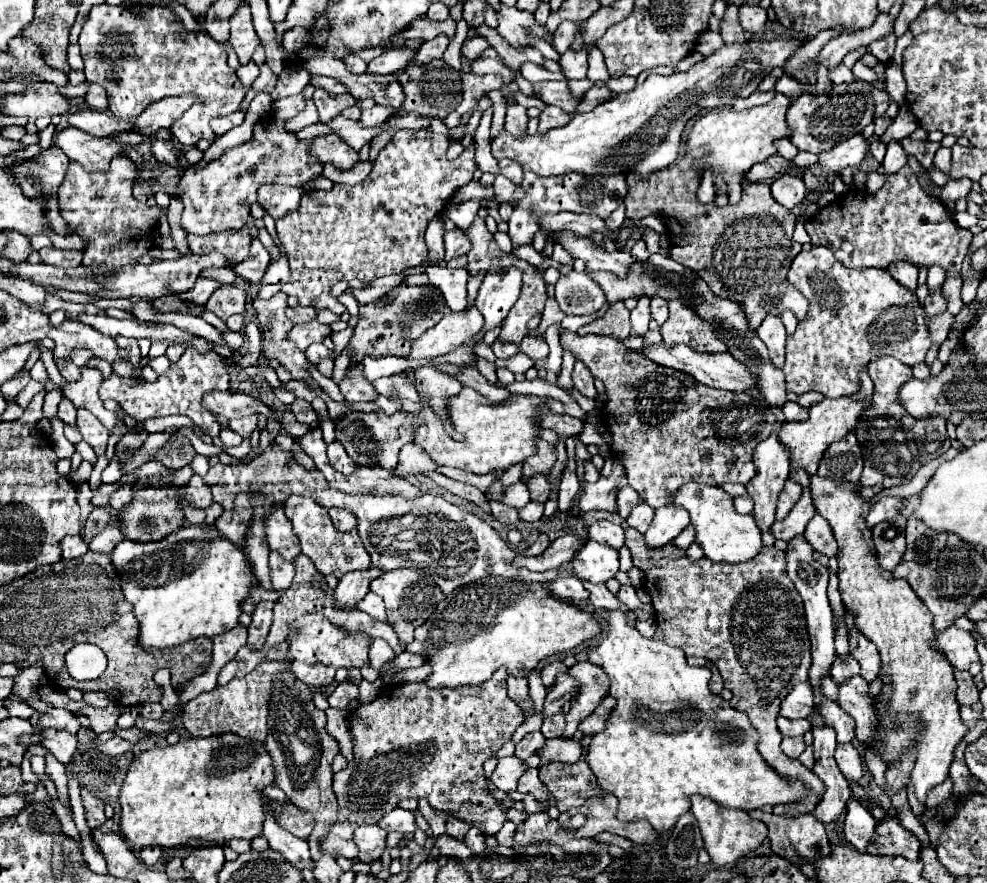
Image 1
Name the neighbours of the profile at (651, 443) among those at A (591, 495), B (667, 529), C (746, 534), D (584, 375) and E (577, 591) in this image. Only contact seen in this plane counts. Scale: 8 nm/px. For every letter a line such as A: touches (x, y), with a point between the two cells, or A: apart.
A: touches (622, 465)
B: touches (663, 505)
C: touches (693, 482)
D: touches (586, 367)
E: apart

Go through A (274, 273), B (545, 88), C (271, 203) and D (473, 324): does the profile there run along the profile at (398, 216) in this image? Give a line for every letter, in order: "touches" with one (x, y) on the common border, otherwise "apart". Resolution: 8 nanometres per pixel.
A: touches (290, 270)
B: apart
C: touches (293, 209)
D: apart

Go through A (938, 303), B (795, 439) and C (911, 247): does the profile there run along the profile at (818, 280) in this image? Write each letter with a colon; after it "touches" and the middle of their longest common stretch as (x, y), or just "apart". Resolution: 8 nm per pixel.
A: touches (925, 310)
B: touches (837, 397)
C: touches (843, 263)

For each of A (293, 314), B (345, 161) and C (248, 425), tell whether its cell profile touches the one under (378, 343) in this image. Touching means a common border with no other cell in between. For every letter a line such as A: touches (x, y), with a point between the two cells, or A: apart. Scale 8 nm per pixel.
A: apart
B: apart
C: apart

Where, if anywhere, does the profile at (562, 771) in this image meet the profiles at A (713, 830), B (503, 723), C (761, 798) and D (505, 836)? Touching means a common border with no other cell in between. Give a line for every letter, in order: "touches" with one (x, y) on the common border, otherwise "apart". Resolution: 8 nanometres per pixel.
A: apart
B: apart
C: touches (595, 777)
D: apart

